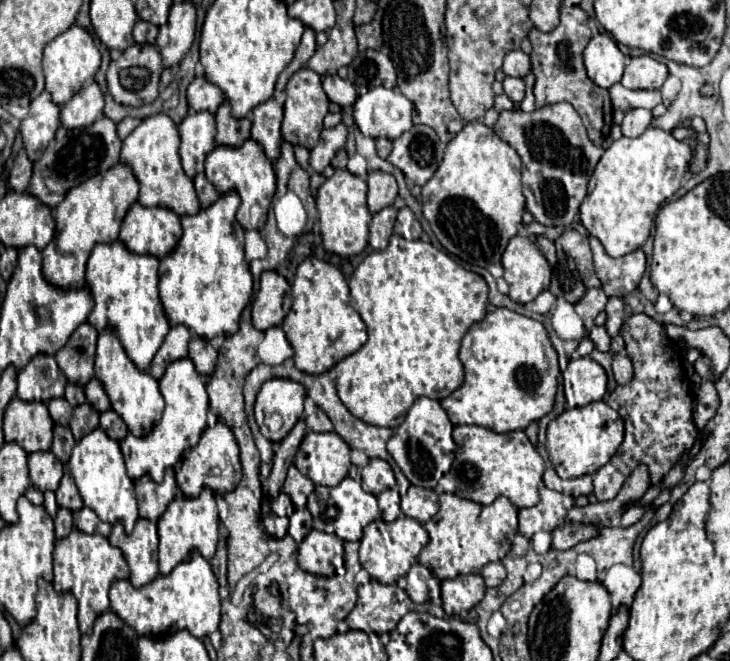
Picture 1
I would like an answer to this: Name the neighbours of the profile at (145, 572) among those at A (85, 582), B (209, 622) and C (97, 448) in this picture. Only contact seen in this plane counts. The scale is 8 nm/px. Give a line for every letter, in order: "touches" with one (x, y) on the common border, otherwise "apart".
A: touches (123, 554)
B: touches (143, 584)
C: touches (124, 525)

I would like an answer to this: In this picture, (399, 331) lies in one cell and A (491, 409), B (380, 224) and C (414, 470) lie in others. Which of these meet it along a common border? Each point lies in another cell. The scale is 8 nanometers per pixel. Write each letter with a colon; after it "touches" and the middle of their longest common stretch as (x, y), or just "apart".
A: touches (459, 356)
B: touches (385, 248)
C: touches (412, 405)

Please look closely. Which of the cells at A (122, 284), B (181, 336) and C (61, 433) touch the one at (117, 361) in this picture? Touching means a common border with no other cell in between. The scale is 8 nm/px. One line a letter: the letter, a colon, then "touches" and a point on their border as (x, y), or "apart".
A: touches (124, 348)
B: touches (152, 375)
C: apart

